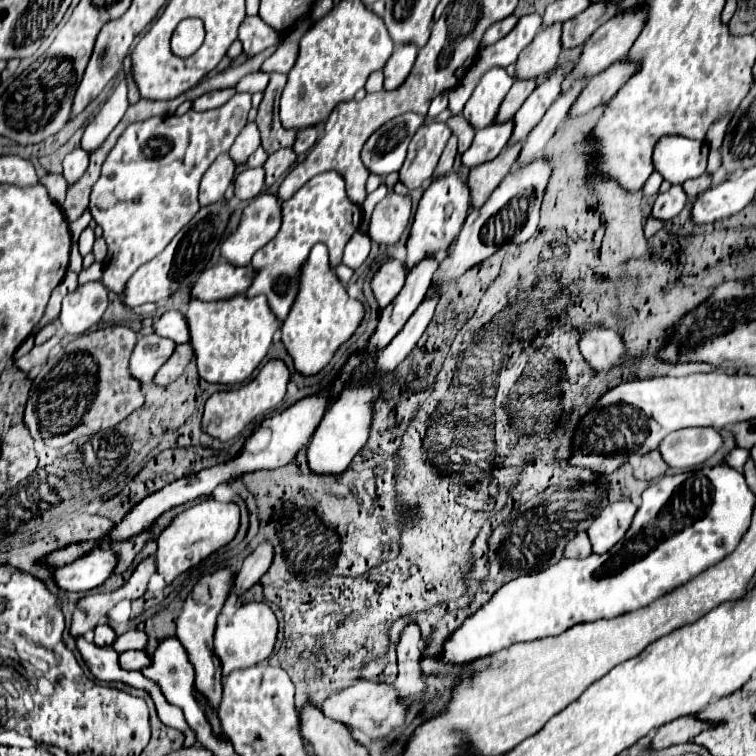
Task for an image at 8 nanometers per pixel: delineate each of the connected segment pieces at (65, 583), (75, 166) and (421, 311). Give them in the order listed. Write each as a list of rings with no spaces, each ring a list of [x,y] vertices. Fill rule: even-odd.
[[[92,549],[84,557],[58,567],[54,581],[64,591],[90,591],[100,587],[116,569],[118,555],[112,549]]]
[[[76,147],[74,151],[70,151],[64,157],[62,164],[63,176],[66,177],[68,183],[74,183],[74,181],[78,181],[84,175],[84,171],[88,169],[88,157],[90,157],[90,153],[84,151],[82,147]]]
[[[432,285],[432,289],[428,291],[428,295],[420,303],[420,307],[412,313],[412,317],[402,327],[402,331],[378,353],[378,373],[380,375],[386,373],[386,371],[396,369],[396,365],[406,359],[406,355],[410,353],[410,349],[422,337],[424,329],[428,327],[428,323],[430,323],[430,319],[434,315],[434,307],[436,307],[438,295],[440,295],[438,287]]]

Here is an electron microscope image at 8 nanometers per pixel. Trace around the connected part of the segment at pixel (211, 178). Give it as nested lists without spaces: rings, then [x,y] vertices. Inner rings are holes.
[[[228,153],[224,157],[220,157],[220,161],[216,161],[216,165],[208,167],[208,173],[204,173],[204,177],[200,181],[200,193],[198,193],[200,207],[218,203],[224,197],[232,177],[234,177],[234,169],[236,169],[234,161],[228,157]]]

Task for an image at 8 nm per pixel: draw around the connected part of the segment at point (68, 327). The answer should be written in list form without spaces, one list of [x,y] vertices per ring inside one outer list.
[[[98,281],[80,285],[76,291],[68,293],[62,301],[60,325],[68,335],[82,335],[92,325],[96,325],[106,311],[108,291]]]

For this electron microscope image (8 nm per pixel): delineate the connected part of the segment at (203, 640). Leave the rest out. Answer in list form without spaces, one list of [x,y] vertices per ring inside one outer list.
[[[220,569],[214,575],[202,577],[196,583],[196,587],[192,589],[192,593],[188,595],[186,603],[184,603],[184,611],[182,611],[180,619],[178,619],[178,631],[176,631],[178,641],[188,651],[190,661],[192,661],[192,665],[196,669],[194,689],[204,689],[204,693],[208,693],[208,701],[212,701],[212,713],[208,713],[208,709],[204,709],[204,711],[210,717],[210,723],[212,723],[216,735],[222,733],[218,717],[216,717],[216,709],[220,705],[220,691],[222,691],[222,685],[220,685],[222,673],[220,673],[220,661],[212,653],[212,635],[214,635],[214,627],[216,627],[216,617],[218,617],[220,609],[224,607],[228,595],[230,595],[230,589],[232,589],[232,573],[230,573],[230,569]]]

